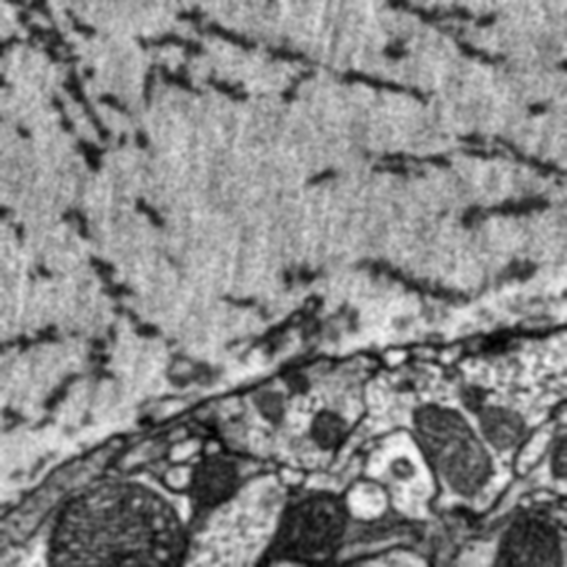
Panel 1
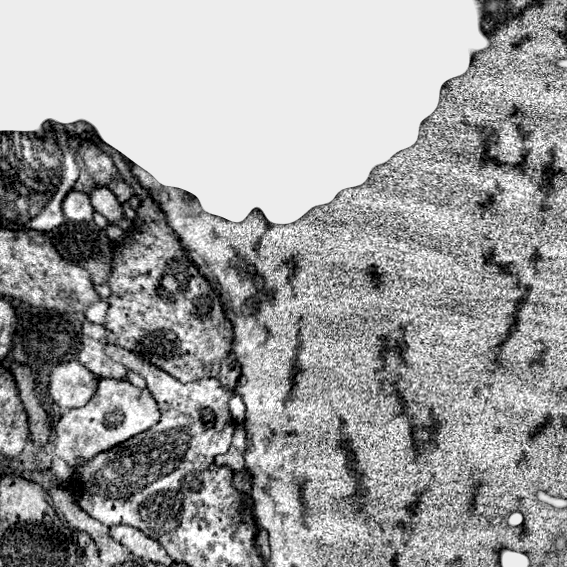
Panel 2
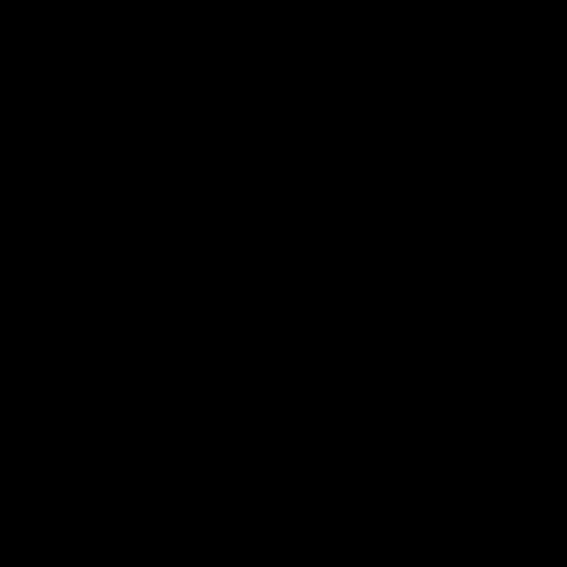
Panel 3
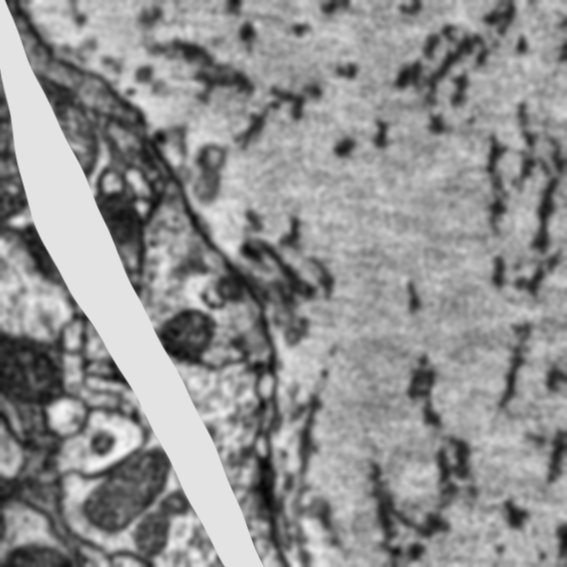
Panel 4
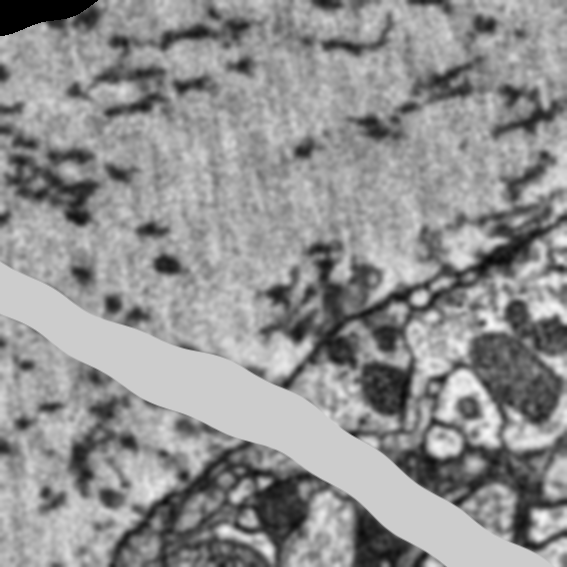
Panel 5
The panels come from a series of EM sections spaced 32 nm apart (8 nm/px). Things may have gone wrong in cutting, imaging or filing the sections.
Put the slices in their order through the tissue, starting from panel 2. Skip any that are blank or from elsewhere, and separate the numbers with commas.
2, 1, 4, 5

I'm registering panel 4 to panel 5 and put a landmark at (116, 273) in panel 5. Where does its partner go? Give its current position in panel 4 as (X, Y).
(344, 102)

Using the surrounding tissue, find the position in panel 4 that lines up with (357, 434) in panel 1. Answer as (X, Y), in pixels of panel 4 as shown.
(185, 365)

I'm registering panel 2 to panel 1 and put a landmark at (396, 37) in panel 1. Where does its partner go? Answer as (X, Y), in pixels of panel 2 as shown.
(553, 360)

